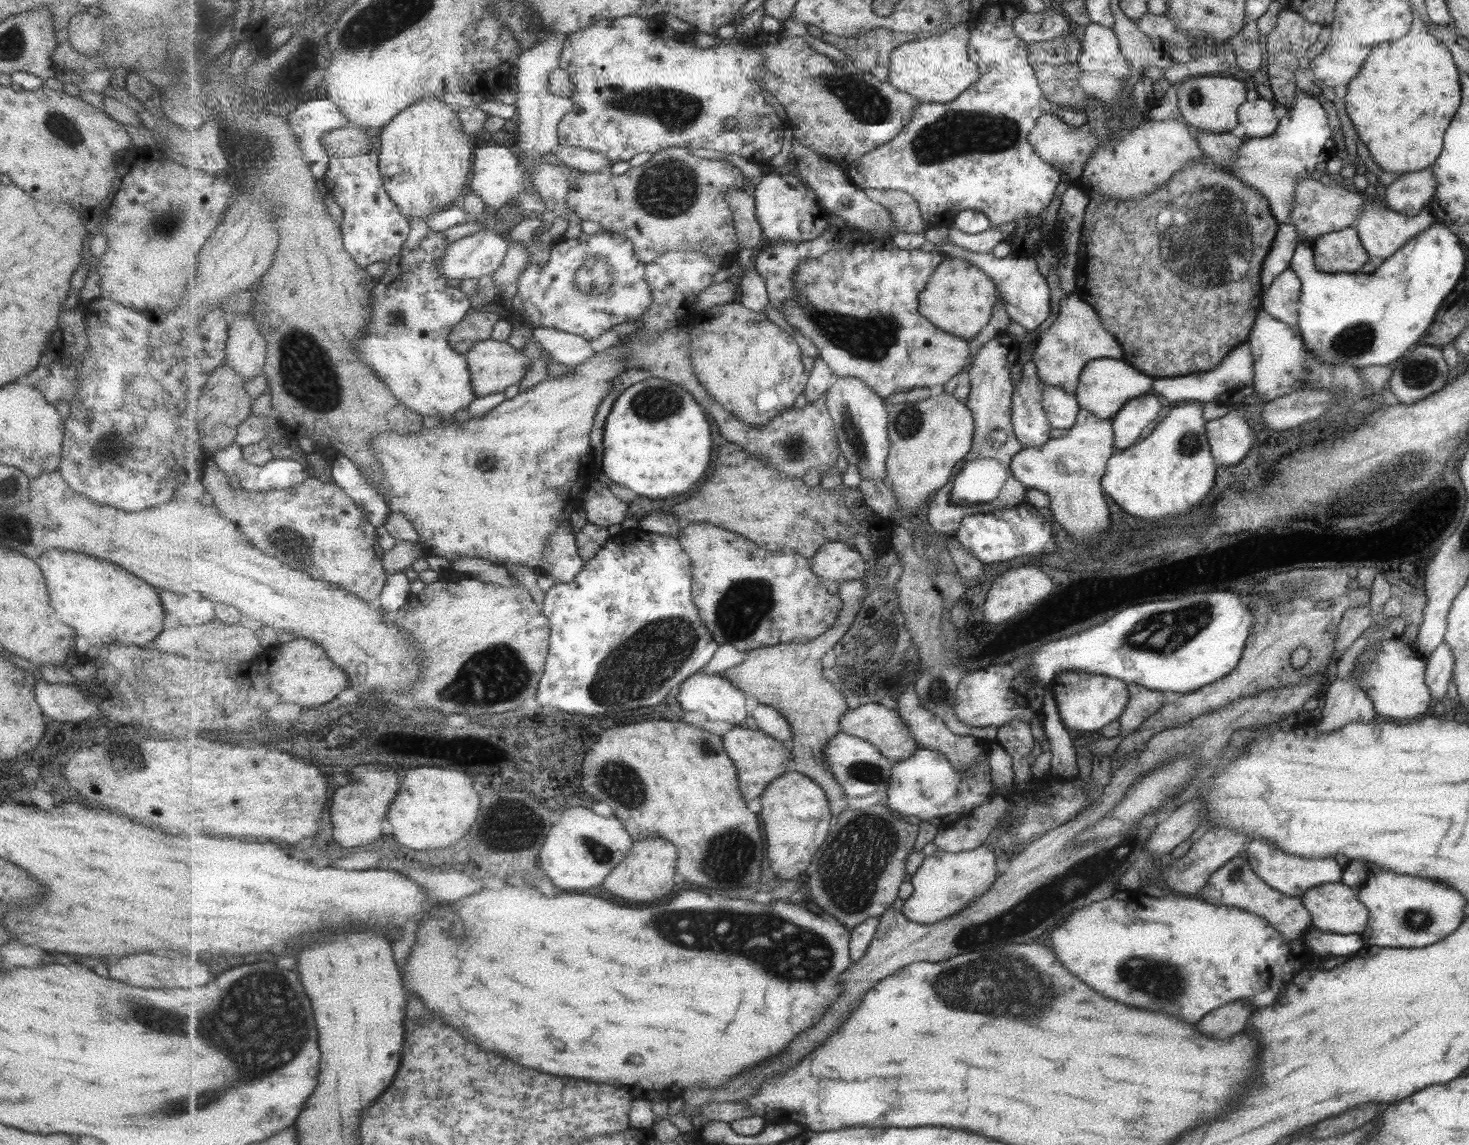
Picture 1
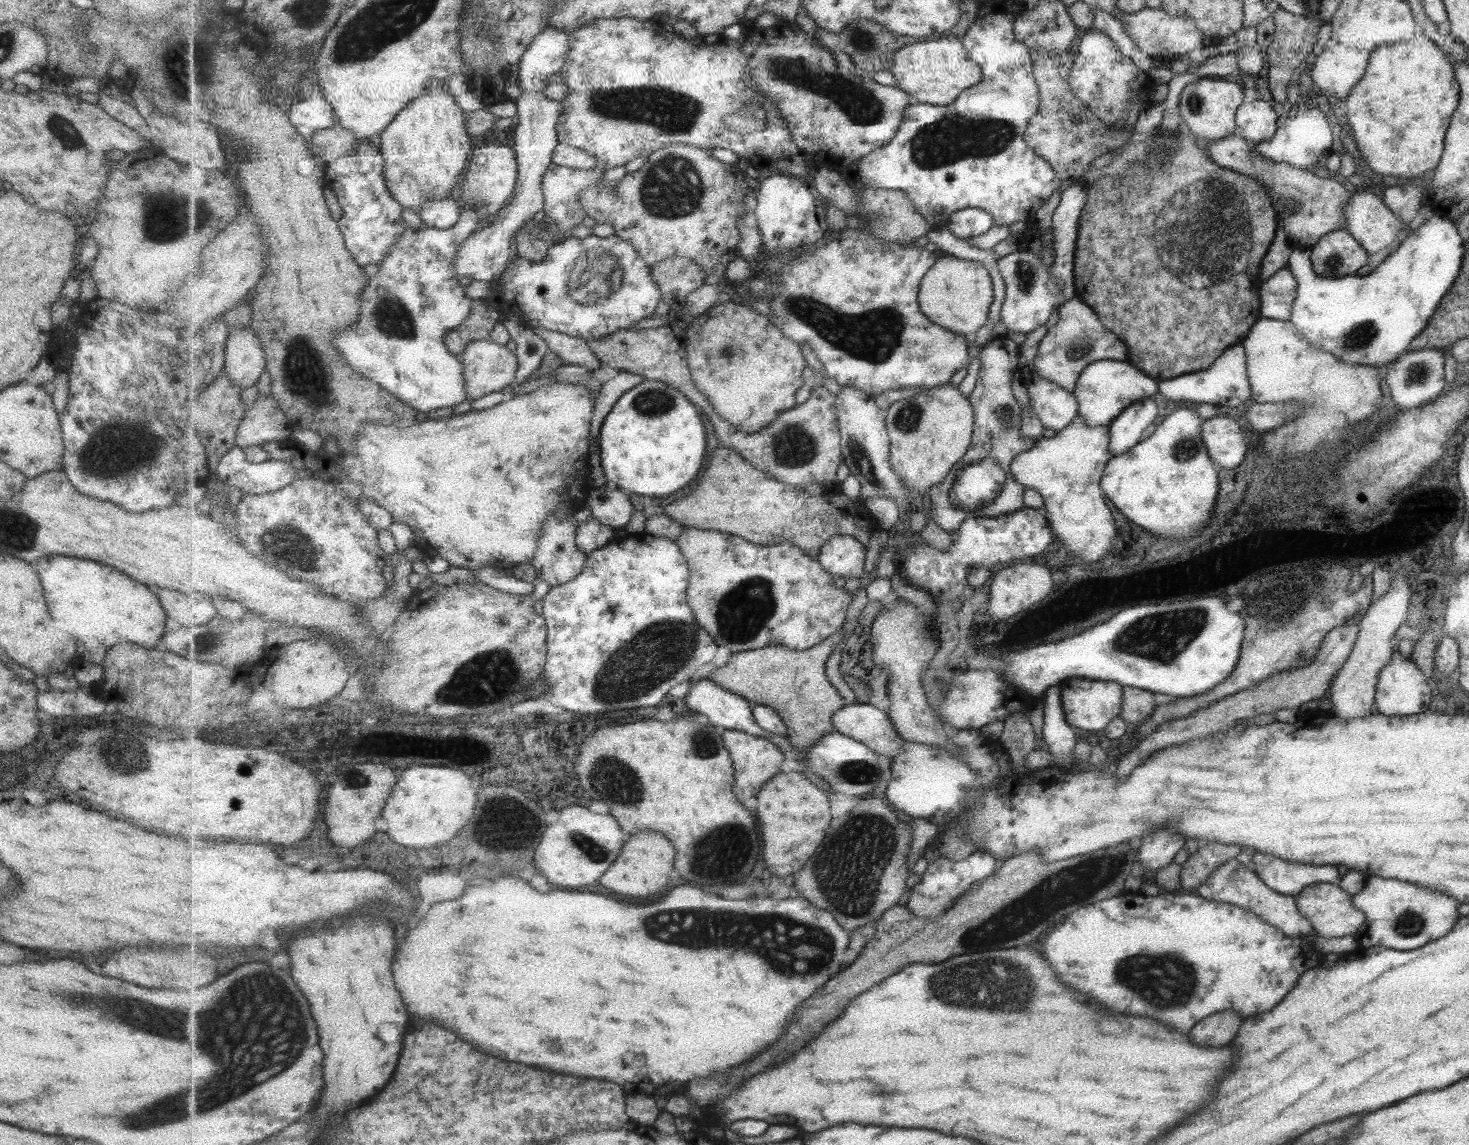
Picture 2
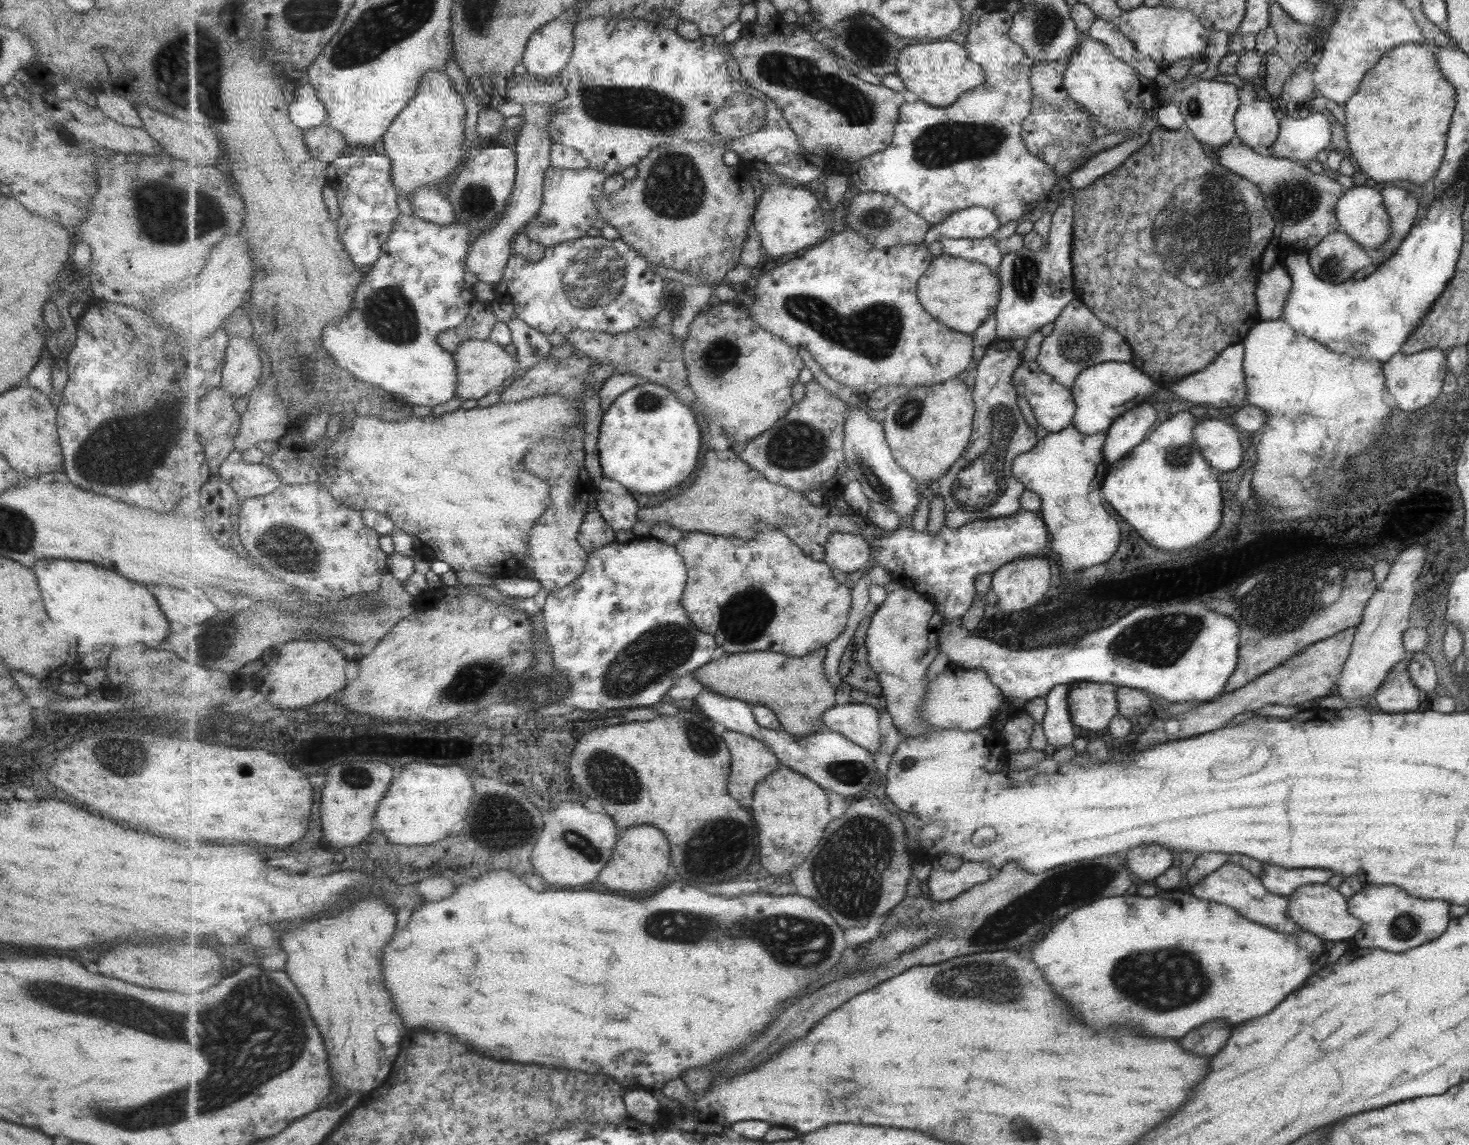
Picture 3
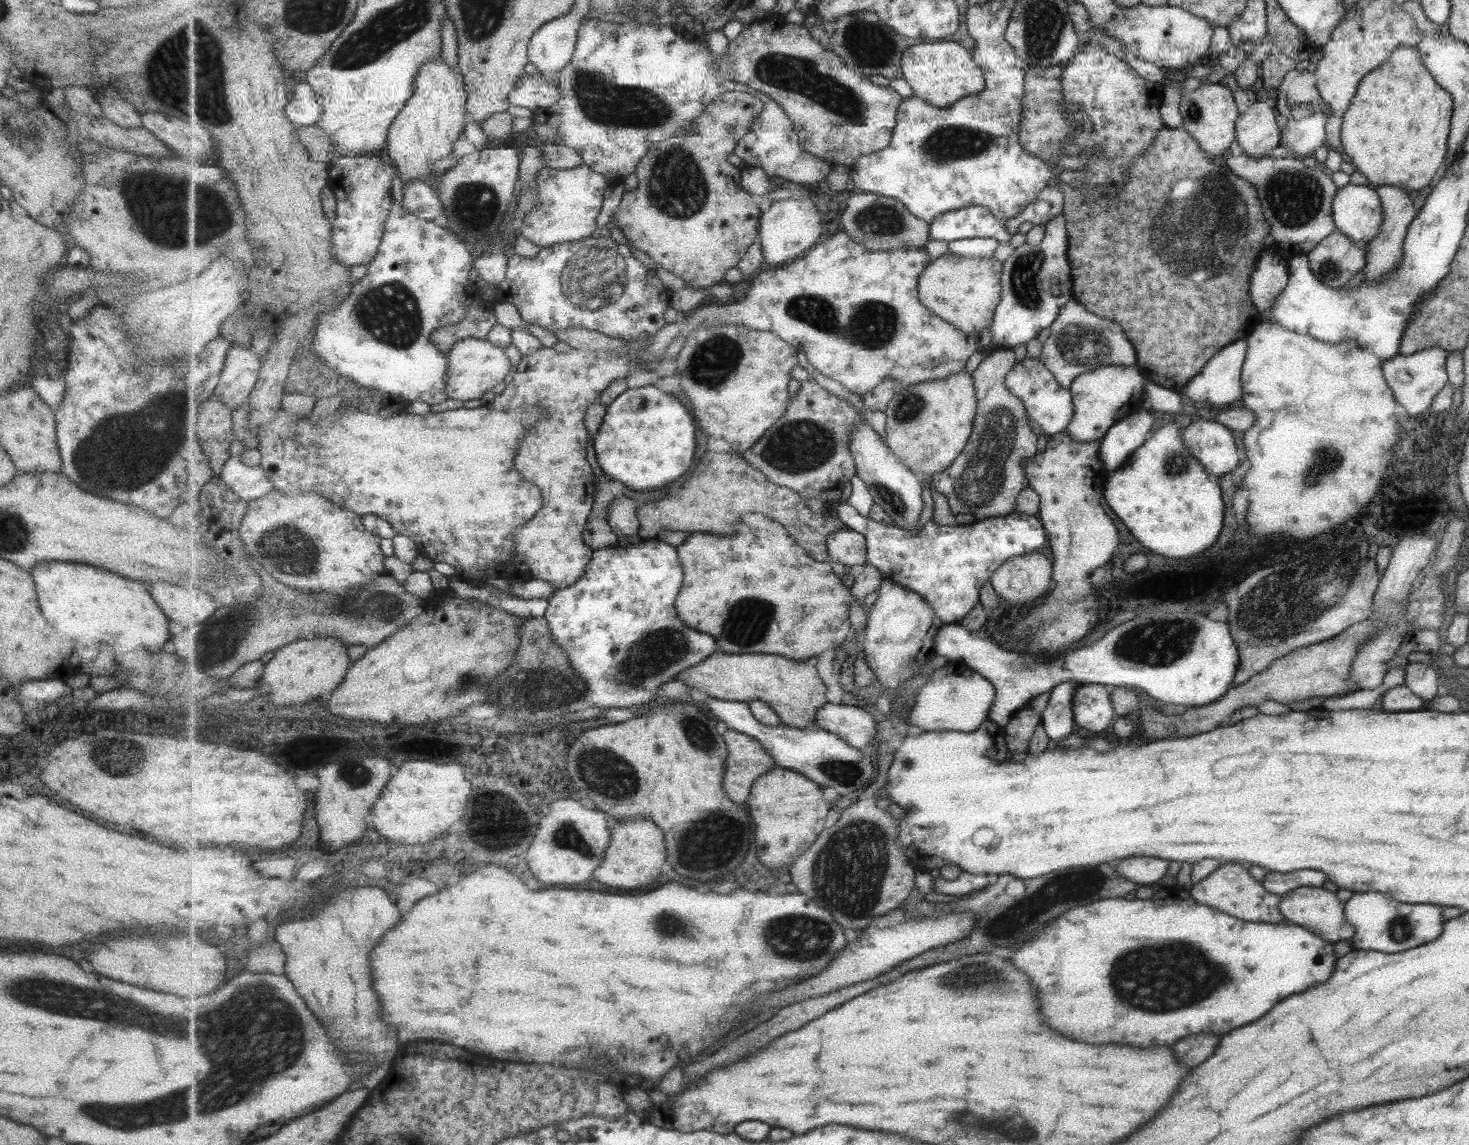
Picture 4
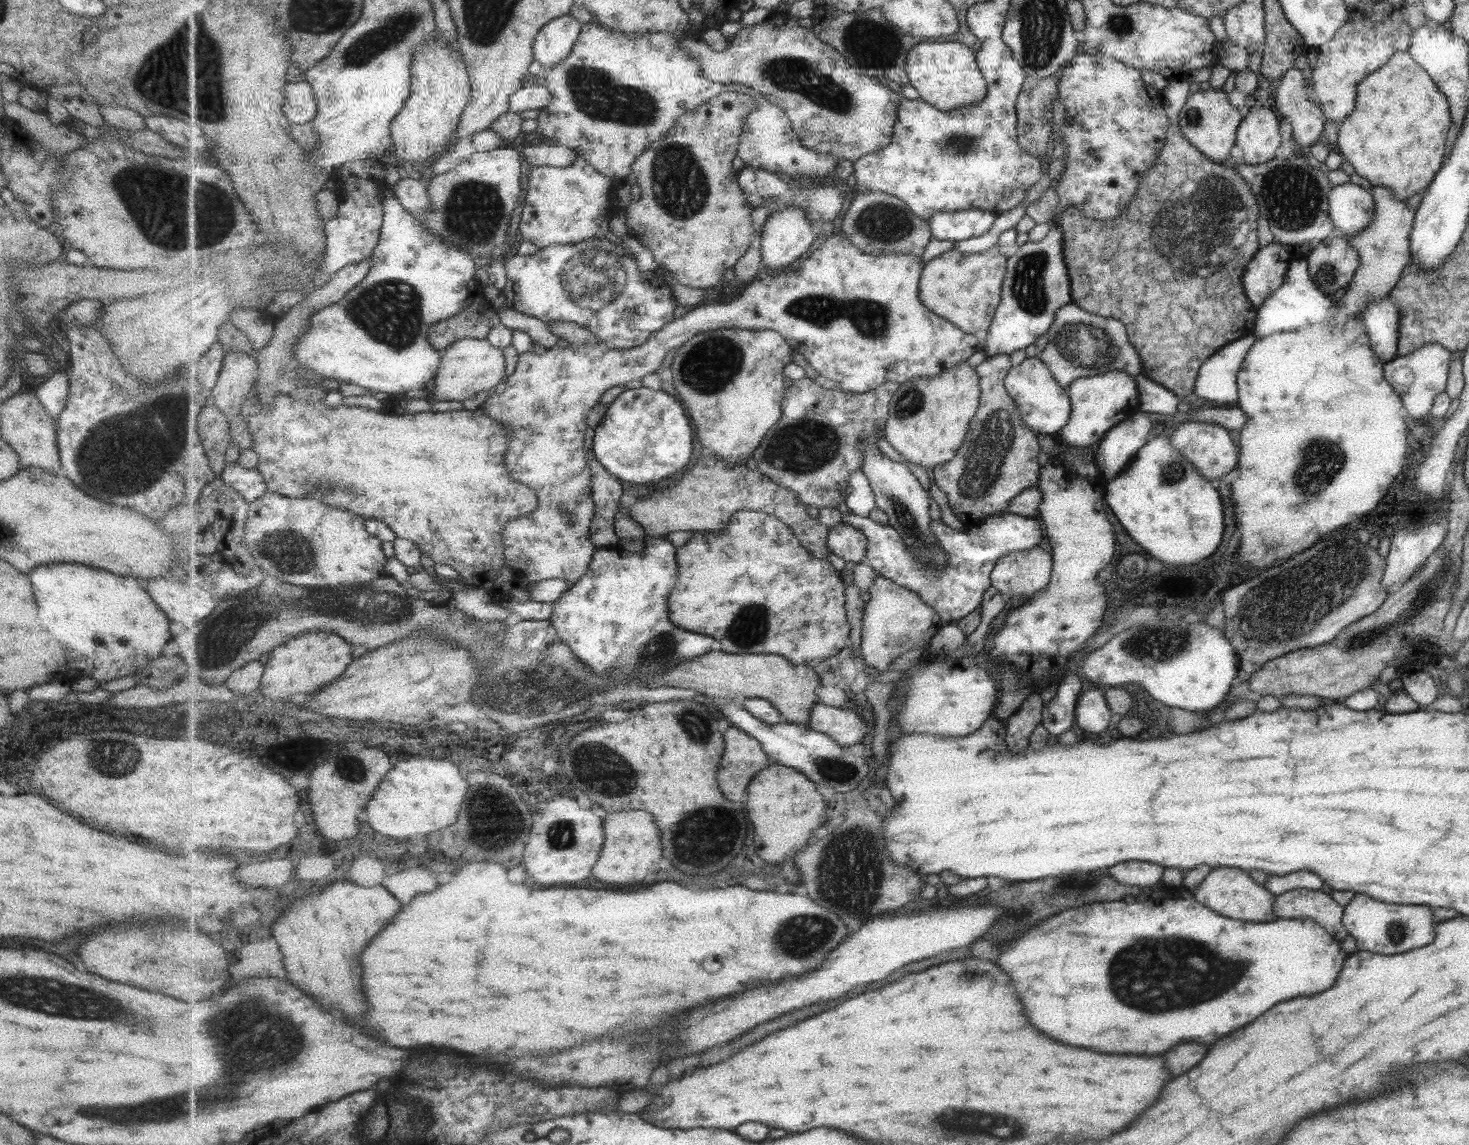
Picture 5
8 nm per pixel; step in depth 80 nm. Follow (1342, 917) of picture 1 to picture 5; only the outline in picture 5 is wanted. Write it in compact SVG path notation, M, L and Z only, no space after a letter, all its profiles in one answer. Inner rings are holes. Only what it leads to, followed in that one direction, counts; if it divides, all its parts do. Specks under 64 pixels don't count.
M1306 888L1293 889L1277 895L1273 911L1279 919L1308 918L1324 928L1336 941L1348 935L1342 924L1342 912L1345 910L1327 893Z

